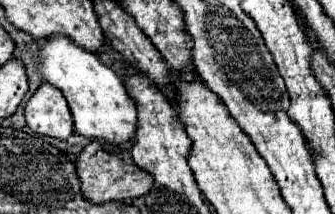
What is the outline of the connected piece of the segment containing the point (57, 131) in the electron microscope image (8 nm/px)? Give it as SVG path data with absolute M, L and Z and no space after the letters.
M41 83L25 105L25 121L39 135L67 139L73 133L73 119L61 91Z

